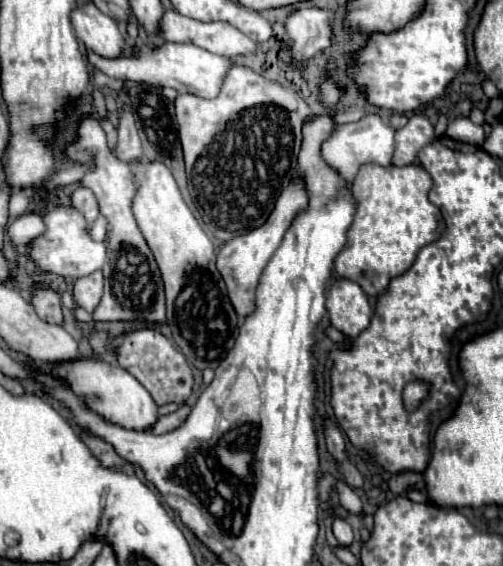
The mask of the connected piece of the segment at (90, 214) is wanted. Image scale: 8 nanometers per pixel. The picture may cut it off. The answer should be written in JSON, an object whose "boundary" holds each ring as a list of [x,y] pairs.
{"boundary":[[[78,187],[74,193],[72,193],[72,207],[84,215],[88,227],[92,227],[92,223],[96,221],[96,217],[100,215],[98,211],[98,205],[96,205],[96,197],[90,189],[84,189],[84,187]]]}

